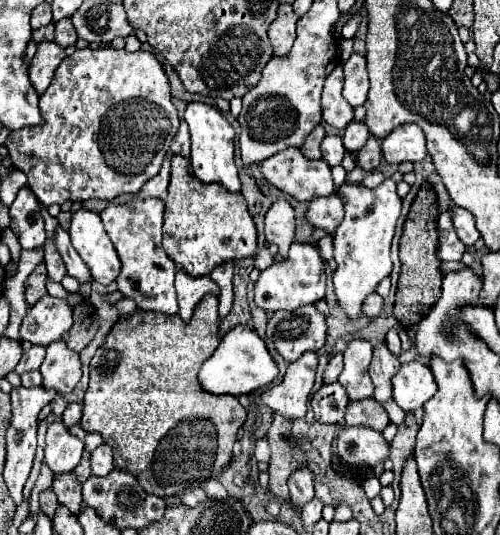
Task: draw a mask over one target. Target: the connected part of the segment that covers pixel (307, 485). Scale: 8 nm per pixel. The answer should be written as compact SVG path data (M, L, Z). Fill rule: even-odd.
M300 466L294 470L294 474L288 478L290 488L290 500L294 506L304 506L314 498L314 474L308 466Z

